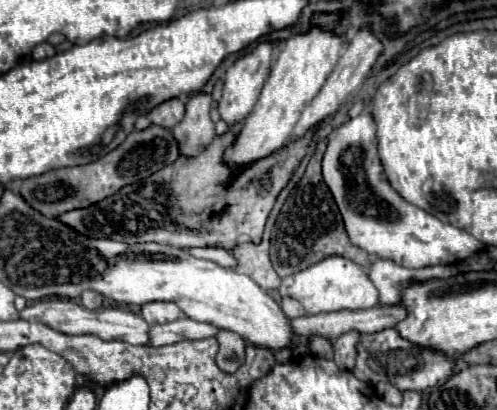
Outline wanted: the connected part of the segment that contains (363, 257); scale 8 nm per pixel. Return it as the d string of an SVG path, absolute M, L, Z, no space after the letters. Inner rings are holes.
M318 146L316 152L312 154L302 180L288 194L288 198L280 210L280 216L274 224L272 238L270 238L270 260L280 278L300 272L300 270L320 262L326 256L344 256L360 266L370 264L368 252L354 246L344 230L344 222L338 212L338 206L328 190L328 186L322 180L320 160L322 160L322 146Z

